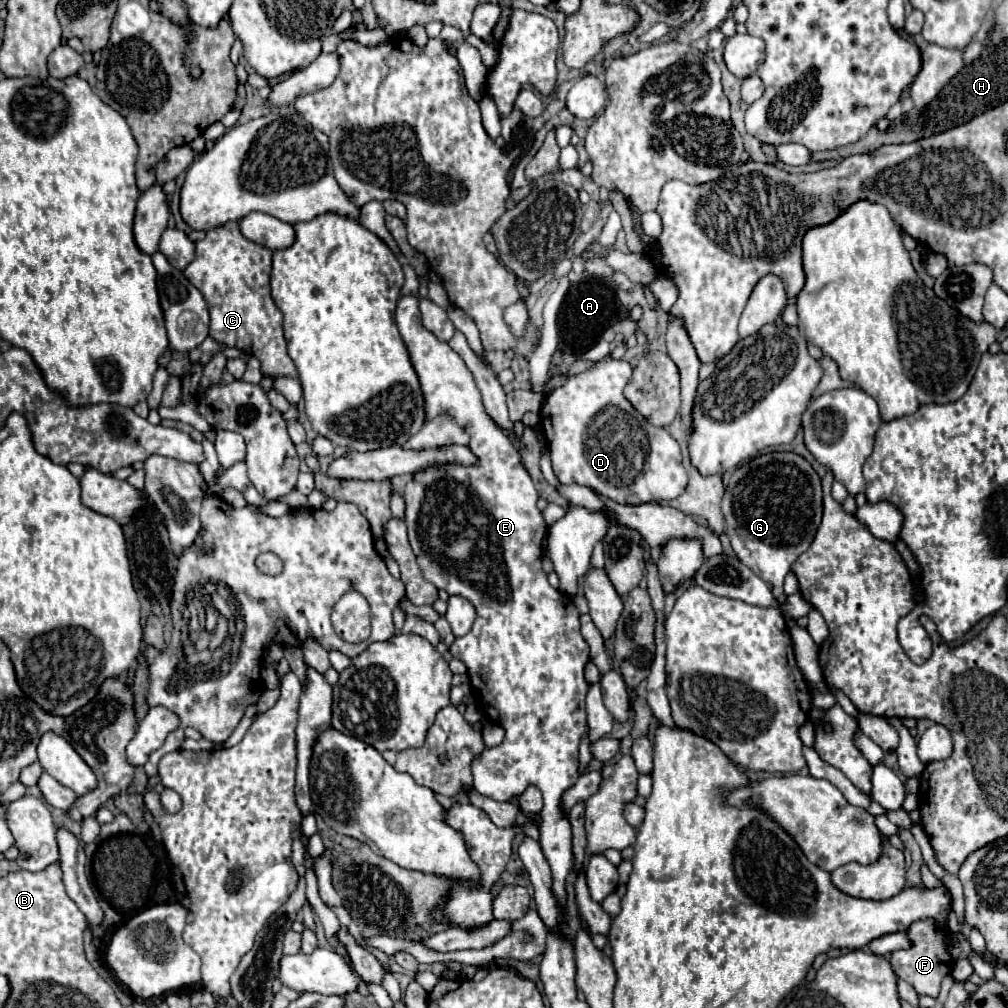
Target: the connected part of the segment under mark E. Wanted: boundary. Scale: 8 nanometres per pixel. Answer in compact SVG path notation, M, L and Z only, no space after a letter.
M409 295L399 299L395 321L421 383L425 421L447 413L459 427L465 429L469 435L467 447L477 457L475 465L443 463L421 469L405 487L405 525L423 577L435 587L443 587L449 595L469 599L477 611L473 629L465 637L455 639L449 653L467 665L469 683L483 715L505 729L505 737L497 747L485 749L473 759L473 787L481 795L495 801L510 801L523 793L529 783L539 787L543 793L543 809L539 813L539 845L551 867L551 891L561 909L567 911L565 883L573 869L573 851L571 823L561 809L561 797L579 779L579 741L587 735L585 695L589 689L589 683L583 677L583 667L587 663L583 661L583 655L589 655L589 645L579 633L579 613L573 599L553 589L541 569L541 543L547 525L535 505L539 499L537 489L533 487L533 481L507 435L491 421L491 417L487 417L471 371L447 343L439 341L423 327L417 297Z

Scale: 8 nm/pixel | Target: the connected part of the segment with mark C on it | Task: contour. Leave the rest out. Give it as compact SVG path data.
M229 221L219 229L207 231L205 239L197 243L195 259L187 265L183 273L209 303L209 337L227 347L237 347L247 355L257 357L261 361L261 373L271 379L299 379L297 367L287 353L283 337L283 313L275 307L267 289L271 255L271 249L249 241L241 233L239 221Z

